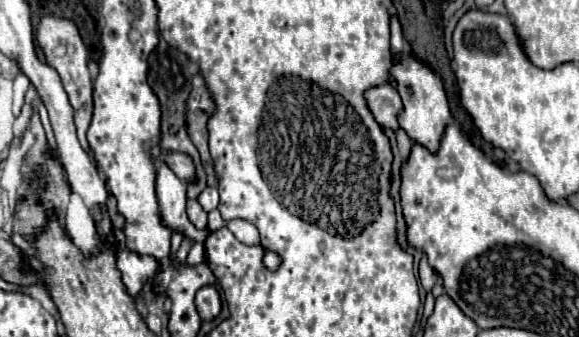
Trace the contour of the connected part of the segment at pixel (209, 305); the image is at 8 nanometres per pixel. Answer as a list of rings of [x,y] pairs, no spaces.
[[[215,286],[199,288],[197,296],[195,296],[195,306],[203,320],[213,320],[221,312],[221,300],[219,300]]]

